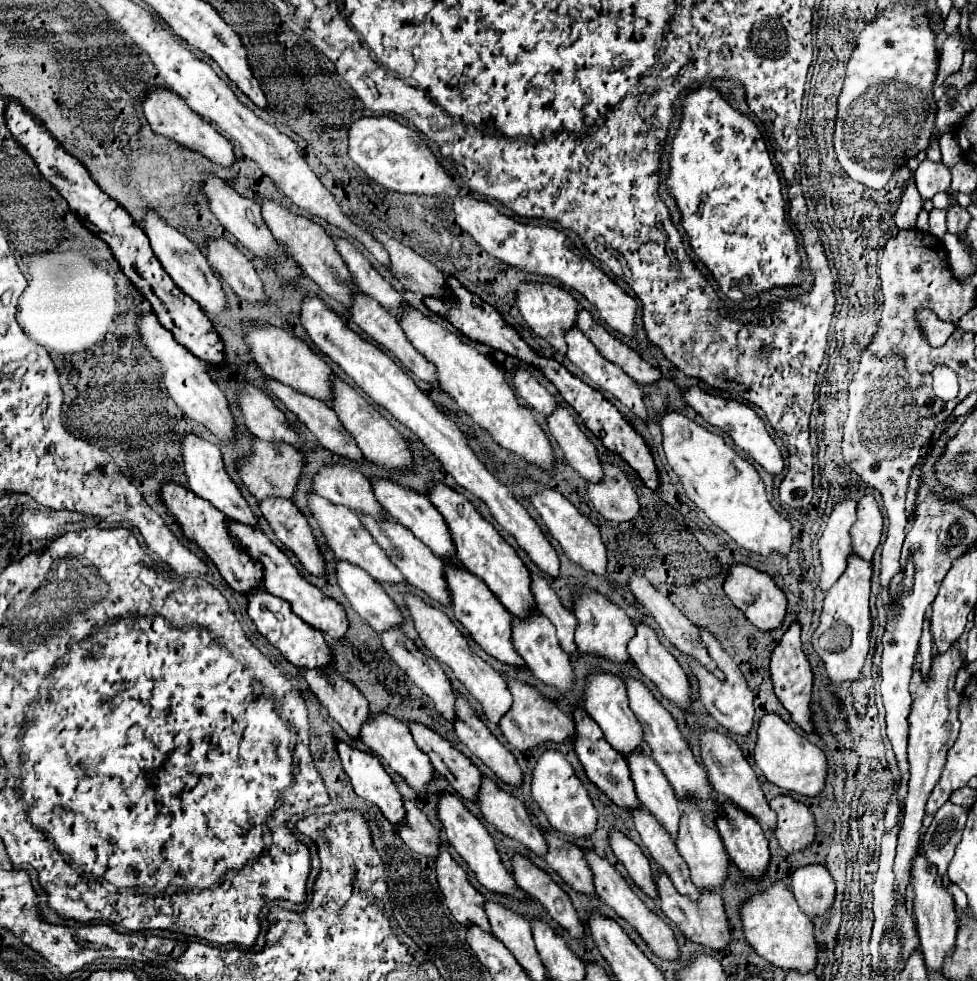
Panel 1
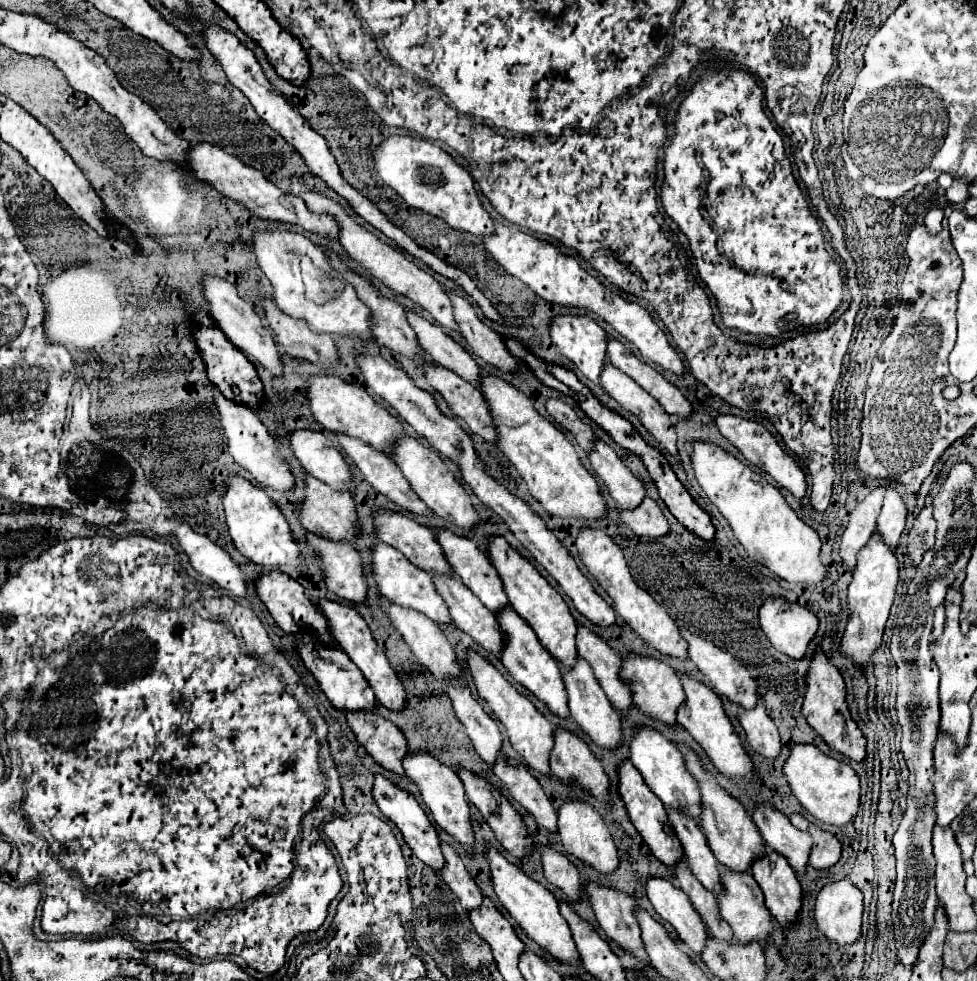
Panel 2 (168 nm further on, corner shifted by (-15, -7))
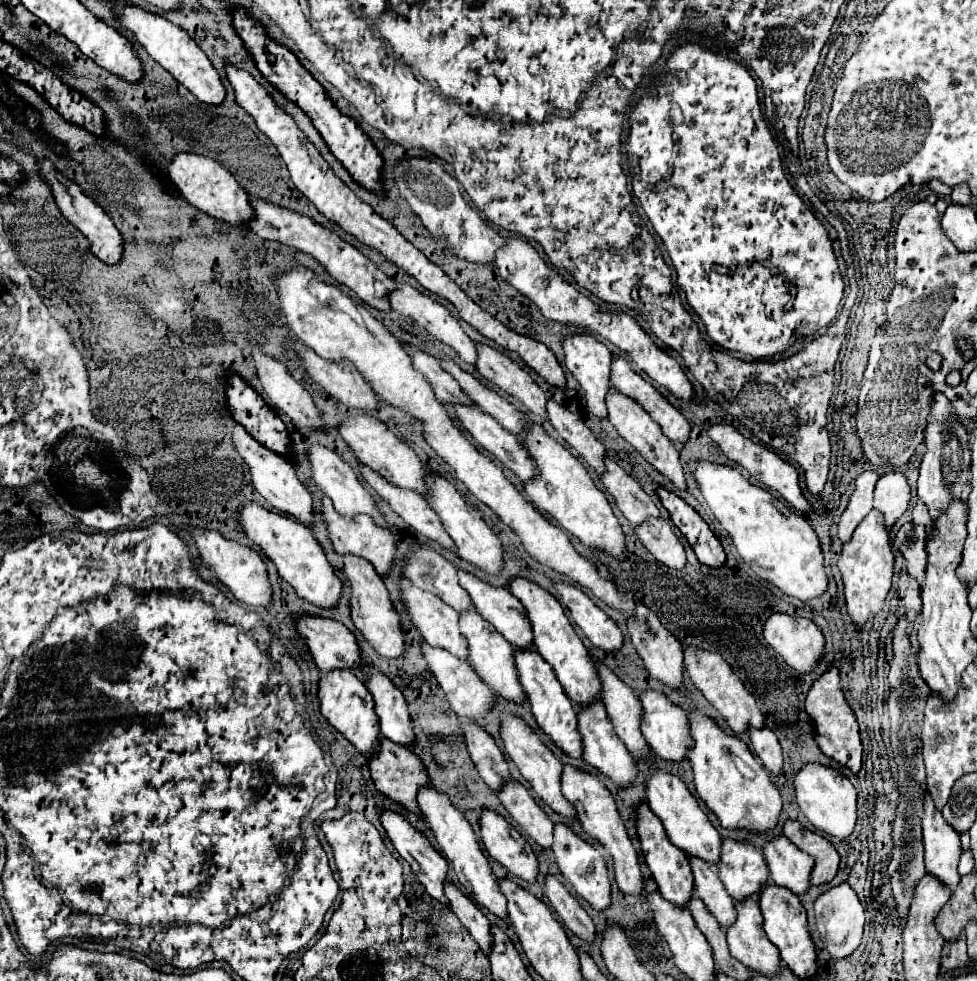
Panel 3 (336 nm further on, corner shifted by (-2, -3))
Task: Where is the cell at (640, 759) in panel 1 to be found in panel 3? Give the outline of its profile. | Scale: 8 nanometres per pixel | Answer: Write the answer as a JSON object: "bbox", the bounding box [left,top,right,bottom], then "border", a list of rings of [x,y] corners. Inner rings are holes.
{"bbox":[688,856,736,928],"border":[[[688,856],[692,874],[694,874],[694,896],[704,900],[706,908],[716,916],[716,920],[726,928],[736,920],[734,910],[734,898],[722,888],[722,882],[710,864],[704,860],[694,860],[694,856]]]}

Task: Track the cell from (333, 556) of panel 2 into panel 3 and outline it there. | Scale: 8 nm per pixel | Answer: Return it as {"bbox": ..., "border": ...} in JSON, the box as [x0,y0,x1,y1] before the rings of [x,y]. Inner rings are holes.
{"bbox":[344,554,404,656],"border":[[[344,554],[344,574],[350,582],[350,608],[352,608],[352,622],[370,642],[370,646],[382,656],[400,656],[404,652],[404,634],[400,630],[400,618],[392,608],[388,592],[374,572],[374,566],[368,560],[362,560],[354,554]]]}

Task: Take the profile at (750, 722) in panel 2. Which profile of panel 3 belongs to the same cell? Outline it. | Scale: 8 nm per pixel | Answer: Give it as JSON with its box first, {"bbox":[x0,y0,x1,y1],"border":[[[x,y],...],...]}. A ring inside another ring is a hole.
{"bbox":[748,726,782,774],"border":[[[764,726],[764,728],[748,728],[748,736],[754,748],[754,754],[760,758],[760,762],[764,764],[764,768],[768,772],[780,774],[782,772],[782,750],[778,744],[776,734]]]}

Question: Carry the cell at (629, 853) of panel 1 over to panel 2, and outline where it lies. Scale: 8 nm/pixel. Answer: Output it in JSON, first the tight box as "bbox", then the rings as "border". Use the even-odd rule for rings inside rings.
{"bbox":[647,878,709,956],"border":[[[651,878],[647,882],[647,896],[655,912],[675,928],[677,936],[697,956],[701,956],[709,930],[699,912],[693,908],[691,900],[685,896],[685,892],[675,890],[675,886],[669,880]]]}

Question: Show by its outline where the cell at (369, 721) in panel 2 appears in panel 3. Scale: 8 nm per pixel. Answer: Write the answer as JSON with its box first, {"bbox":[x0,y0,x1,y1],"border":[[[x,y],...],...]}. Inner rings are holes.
{"bbox":[368,736,428,812],"border":[[[380,736],[378,752],[374,752],[374,756],[370,756],[368,766],[370,766],[370,774],[372,774],[372,780],[374,780],[374,786],[384,796],[392,798],[394,802],[404,804],[408,810],[418,812],[416,792],[418,792],[420,786],[428,784],[428,776],[424,772],[424,764],[420,762],[420,758],[416,754],[410,752],[410,748],[406,748],[402,744],[394,744],[392,740],[386,740],[384,736]]]}

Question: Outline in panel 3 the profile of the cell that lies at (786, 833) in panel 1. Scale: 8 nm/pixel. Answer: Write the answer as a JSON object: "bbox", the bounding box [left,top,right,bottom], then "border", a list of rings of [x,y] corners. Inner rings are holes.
{"bbox":[784,820,840,884],"border":[[[796,820],[784,822],[784,834],[806,854],[814,858],[814,868],[810,872],[810,884],[824,884],[830,882],[836,876],[840,856],[832,842],[828,842],[824,836],[808,830]]]}

